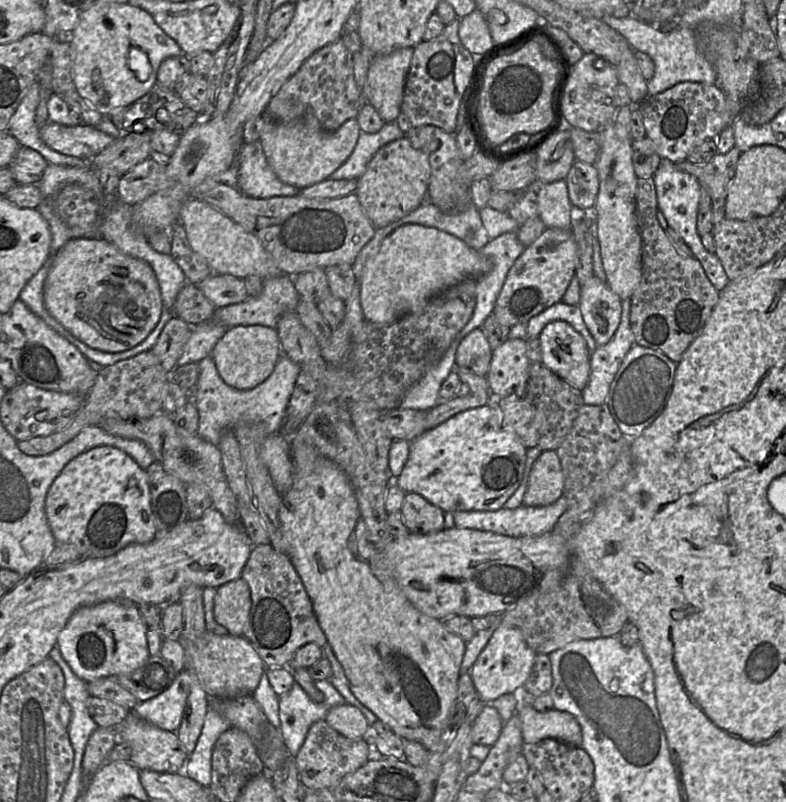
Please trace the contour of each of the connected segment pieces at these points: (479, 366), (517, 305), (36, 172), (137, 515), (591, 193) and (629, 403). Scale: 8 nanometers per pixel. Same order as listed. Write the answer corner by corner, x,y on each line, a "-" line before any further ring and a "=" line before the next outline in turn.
475,328
461,339
456,350
456,364
479,376
487,376
493,349
482,328
=
546,227
542,235
524,249
507,274
493,310
499,322
509,327
527,323
533,316
561,301
576,275
577,258
572,230
=
20,146
8,168
17,184
37,184
48,164
37,151
=
109,445
94,447
72,459
48,489
45,513
56,543
76,546
82,557
107,557
132,543
149,543
156,537
146,470
124,451
=
575,160
566,178
571,204
581,210
594,207
599,192
599,176
595,165
=
634,344
624,357
606,398
609,411
628,438
639,436
664,410
673,390
677,364
664,353

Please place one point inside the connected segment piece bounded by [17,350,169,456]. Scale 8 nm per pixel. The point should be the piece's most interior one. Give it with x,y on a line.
130,389

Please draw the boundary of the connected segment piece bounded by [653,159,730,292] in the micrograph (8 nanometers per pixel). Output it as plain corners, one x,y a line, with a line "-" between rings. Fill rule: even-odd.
662,159
661,164
653,175
658,209
665,216
668,226
673,228
691,248
694,257
701,263
708,279
719,292
730,282
715,253
711,253
703,246
701,236
697,232
697,217
701,197
701,185
696,176
676,168
675,163

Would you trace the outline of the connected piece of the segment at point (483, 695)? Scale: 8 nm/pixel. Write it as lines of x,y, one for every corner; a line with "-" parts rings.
501,621
470,670
474,687
481,700
490,704
504,694
521,695
536,655
526,643
520,629

